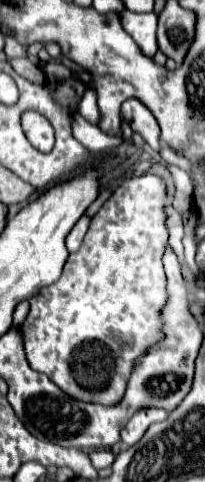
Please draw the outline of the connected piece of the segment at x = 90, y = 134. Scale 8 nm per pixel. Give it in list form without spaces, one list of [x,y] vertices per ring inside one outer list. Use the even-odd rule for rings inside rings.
[[[79,113],[73,115],[73,137],[85,145],[89,151],[105,151],[111,147],[119,147],[123,143],[121,137],[109,137],[105,135],[97,125],[89,123],[87,119],[83,119]]]

